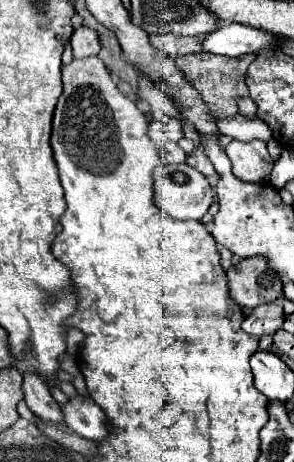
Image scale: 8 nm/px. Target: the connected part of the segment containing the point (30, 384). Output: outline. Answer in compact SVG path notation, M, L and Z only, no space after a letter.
M35 372L23 374L23 392L27 406L31 408L31 412L35 412L35 416L63 424L63 414L59 410L59 404L55 402L55 398L51 396L47 384L39 374Z

